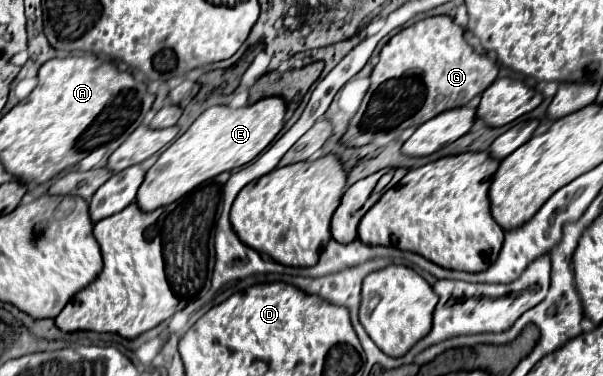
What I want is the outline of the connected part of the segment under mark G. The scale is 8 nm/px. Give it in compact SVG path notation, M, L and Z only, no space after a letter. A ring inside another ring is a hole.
M431 16L395 34L379 54L379 62L371 74L371 86L363 98L359 114L355 116L355 120L349 122L343 142L349 146L363 146L371 142L375 134L381 130L391 130L399 124L403 124L403 130L409 126L419 126L437 116L439 112L465 106L473 96L489 88L493 80L499 76L499 66L495 60L489 60L489 56L477 54L475 48L465 42L463 32L465 30L459 24L455 24L451 16Z

